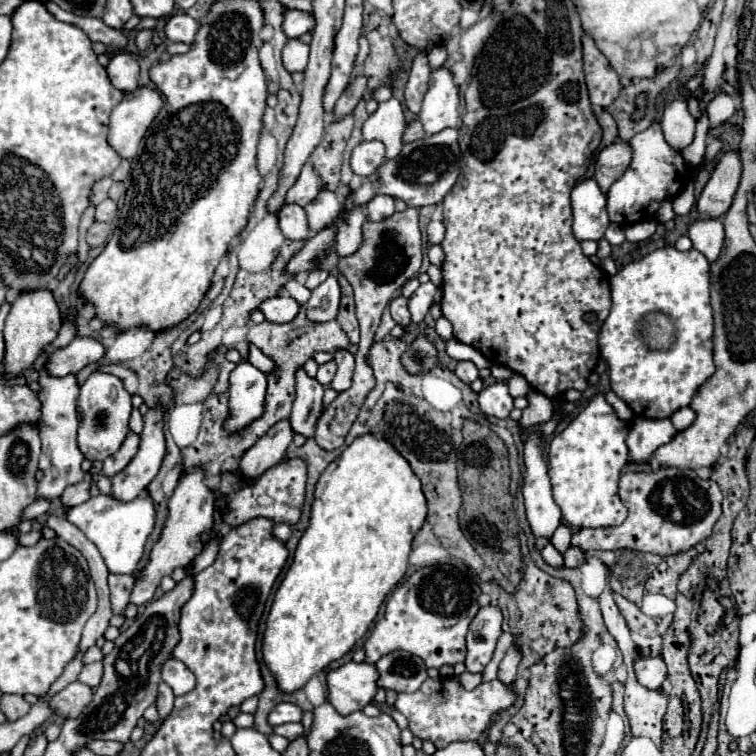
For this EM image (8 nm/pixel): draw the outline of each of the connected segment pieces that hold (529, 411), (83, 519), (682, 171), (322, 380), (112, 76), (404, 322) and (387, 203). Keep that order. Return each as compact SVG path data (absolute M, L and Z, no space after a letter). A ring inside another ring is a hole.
M531 390L525 398L529 400L529 406L523 410L523 418L519 420L519 424L523 428L529 428L531 424L539 424L539 422L549 422L551 420L553 402L547 396L543 396L537 390Z
M99 494L95 498L89 498L85 504L69 508L65 518L77 528L81 528L81 532L85 532L85 536L97 546L109 572L113 574L133 574L133 570L137 568L137 562L143 556L145 540L151 534L155 524L153 502L147 494L141 494L131 502L119 502L111 496Z
M653 122L647 130L635 134L635 158L625 170L625 174L609 186L607 192L607 212L609 220L615 224L633 224L641 220L655 220L659 206L677 196L681 186L681 178L687 176L687 162L683 156L669 148L663 138L659 122Z
M329 360L329 362L325 362L325 364L321 364L319 366L319 370L317 370L317 382L319 384L323 384L325 388L333 382L333 376L335 376L335 372L337 372L337 364L333 362L333 360Z
M117 52L107 64L107 74L113 86L123 92L133 92L133 88L139 86L137 84L139 64L129 52Z
M397 296L391 300L389 304L389 310L391 310L391 318L399 324L399 326L409 326L411 324L411 316L409 316L409 308L407 308L407 298L403 296Z
M375 196L367 208L369 220L385 220L395 212L395 200L391 196Z

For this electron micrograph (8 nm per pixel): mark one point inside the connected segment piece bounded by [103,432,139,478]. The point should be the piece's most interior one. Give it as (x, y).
(114, 464)

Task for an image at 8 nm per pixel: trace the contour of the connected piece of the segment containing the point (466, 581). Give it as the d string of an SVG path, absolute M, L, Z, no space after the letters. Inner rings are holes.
M449 564L419 568L403 584L399 584L387 600L385 618L379 620L365 640L365 662L375 664L383 654L405 650L419 656L427 668L455 666L465 660L465 634L475 618L481 590L479 586Z

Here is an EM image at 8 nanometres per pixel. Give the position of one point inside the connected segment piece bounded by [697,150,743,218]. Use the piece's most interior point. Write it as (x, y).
(716, 197)

